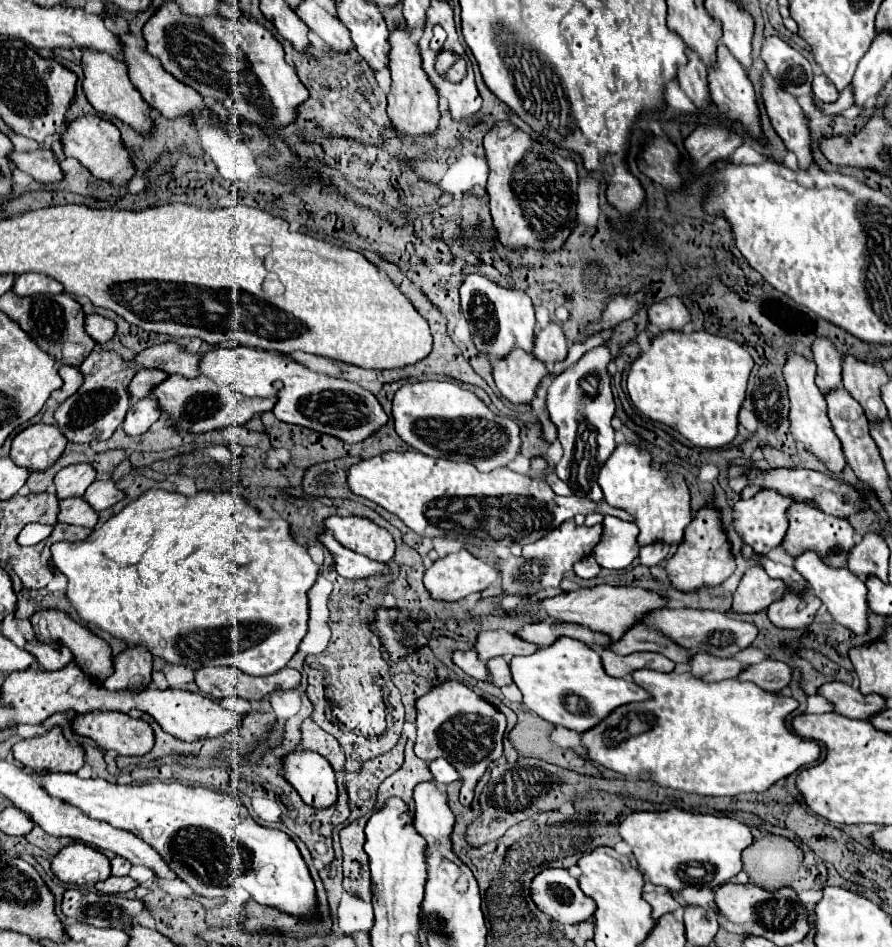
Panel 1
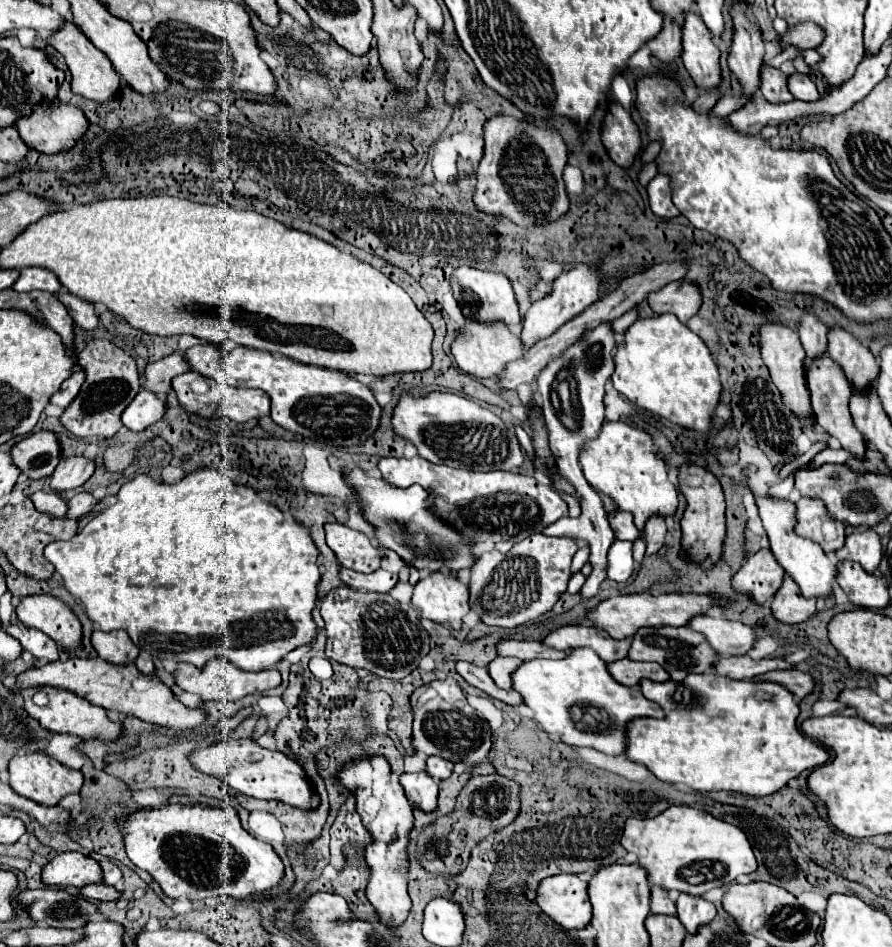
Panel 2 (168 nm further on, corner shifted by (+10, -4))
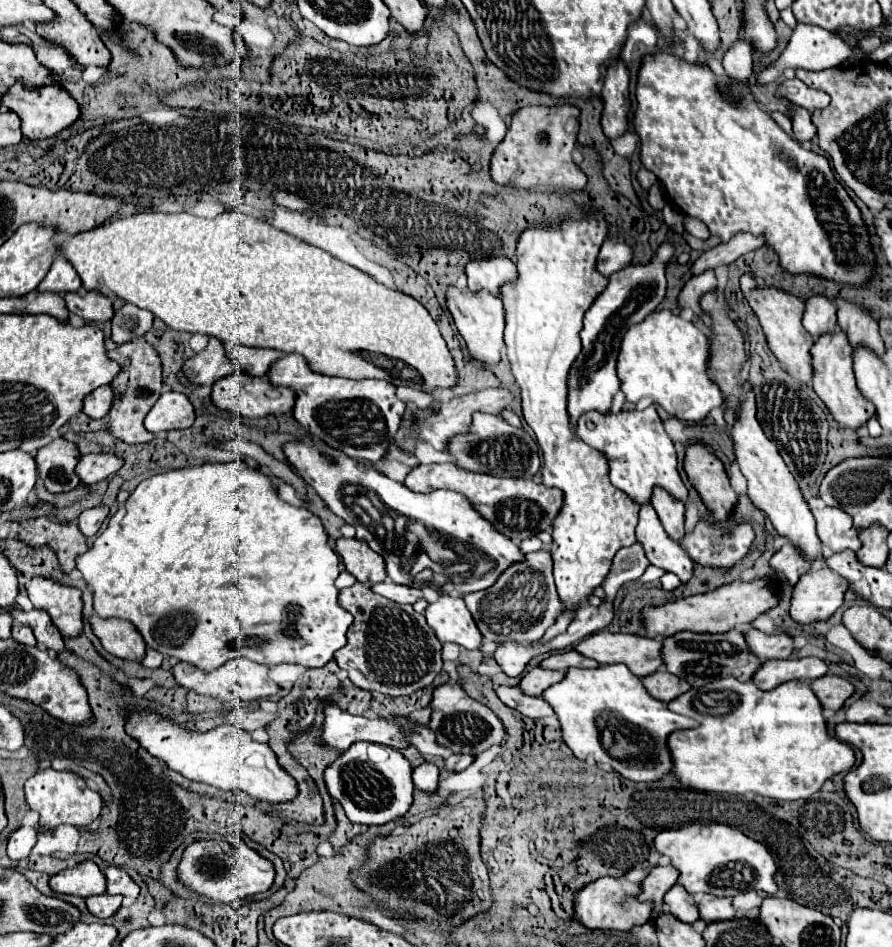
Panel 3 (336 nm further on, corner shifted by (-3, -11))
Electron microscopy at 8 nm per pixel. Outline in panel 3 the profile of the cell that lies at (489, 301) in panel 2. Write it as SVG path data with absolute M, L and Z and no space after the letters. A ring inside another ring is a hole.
M495 256L495 258L479 258L467 264L467 278L469 288L475 290L491 290L493 294L499 294L499 288L505 282L515 280L515 264L507 256Z

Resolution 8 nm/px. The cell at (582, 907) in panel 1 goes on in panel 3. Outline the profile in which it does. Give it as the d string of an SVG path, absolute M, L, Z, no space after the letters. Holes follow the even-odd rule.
M599 878L587 884L575 894L575 916L591 930L631 930L651 920L653 904L639 900L641 882L629 882L627 878Z

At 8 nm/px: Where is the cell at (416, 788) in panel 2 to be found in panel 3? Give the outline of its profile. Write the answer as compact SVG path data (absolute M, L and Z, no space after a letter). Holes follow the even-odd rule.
M423 762L417 768L413 768L413 782L415 782L415 788L419 790L425 790L425 792L437 790L437 778L439 778L439 768L431 762Z

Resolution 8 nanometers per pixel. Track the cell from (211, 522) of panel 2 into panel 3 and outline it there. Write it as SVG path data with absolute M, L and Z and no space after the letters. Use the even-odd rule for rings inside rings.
M241 460L233 462L205 462L201 466L189 466L179 470L161 472L145 478L127 498L127 502L111 516L107 530L95 540L93 548L77 558L77 570L83 574L87 584L95 594L95 612L101 618L123 618L135 624L149 648L159 650L163 656L175 656L177 660L189 662L205 672L211 672L225 664L229 658L249 658L253 662L271 666L271 664L301 664L307 668L323 668L333 660L335 650L345 646L345 632L353 622L353 616L339 606L335 588L335 578L339 576L339 556L329 546L327 532L321 520L311 514L307 508L297 508L279 498L271 476L263 474L259 468L251 468ZM171 622L181 622L173 628Z

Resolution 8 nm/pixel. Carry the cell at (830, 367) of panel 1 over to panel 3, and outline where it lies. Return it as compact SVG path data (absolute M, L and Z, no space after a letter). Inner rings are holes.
M819 294L809 296L805 302L805 314L803 314L805 330L809 330L813 338L825 332L835 332L837 330L835 312L837 312L835 304L825 296L819 296Z

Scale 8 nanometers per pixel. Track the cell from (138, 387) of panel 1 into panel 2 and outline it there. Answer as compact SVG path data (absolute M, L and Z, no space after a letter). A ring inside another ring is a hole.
M176 351L164 359L158 359L154 363L148 363L142 375L142 385L146 391L156 393L158 397L170 393L170 381L180 375L190 371L188 363L182 359L182 355Z

